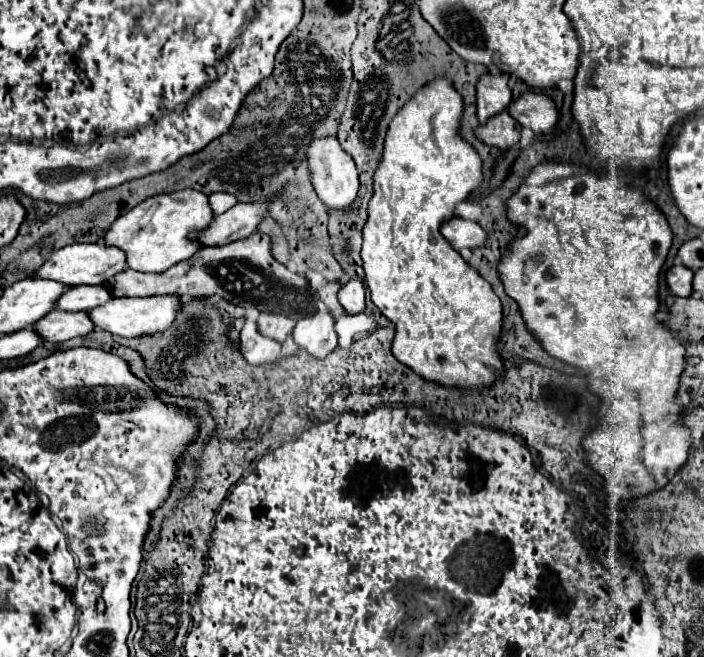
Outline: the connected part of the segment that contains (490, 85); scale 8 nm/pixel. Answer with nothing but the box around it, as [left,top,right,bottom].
[478,74,512,124]

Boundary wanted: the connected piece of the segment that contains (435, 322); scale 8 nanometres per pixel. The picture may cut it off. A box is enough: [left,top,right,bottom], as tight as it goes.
[362,74,502,388]

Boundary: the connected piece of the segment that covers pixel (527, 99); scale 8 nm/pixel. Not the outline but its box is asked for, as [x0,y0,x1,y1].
[512,92,558,134]

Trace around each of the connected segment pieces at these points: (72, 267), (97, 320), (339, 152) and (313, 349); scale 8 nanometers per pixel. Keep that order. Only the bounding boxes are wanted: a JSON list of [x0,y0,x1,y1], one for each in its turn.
[[36,244,126,286],[90,294,184,338],[308,138,358,210],[292,312,338,360]]

